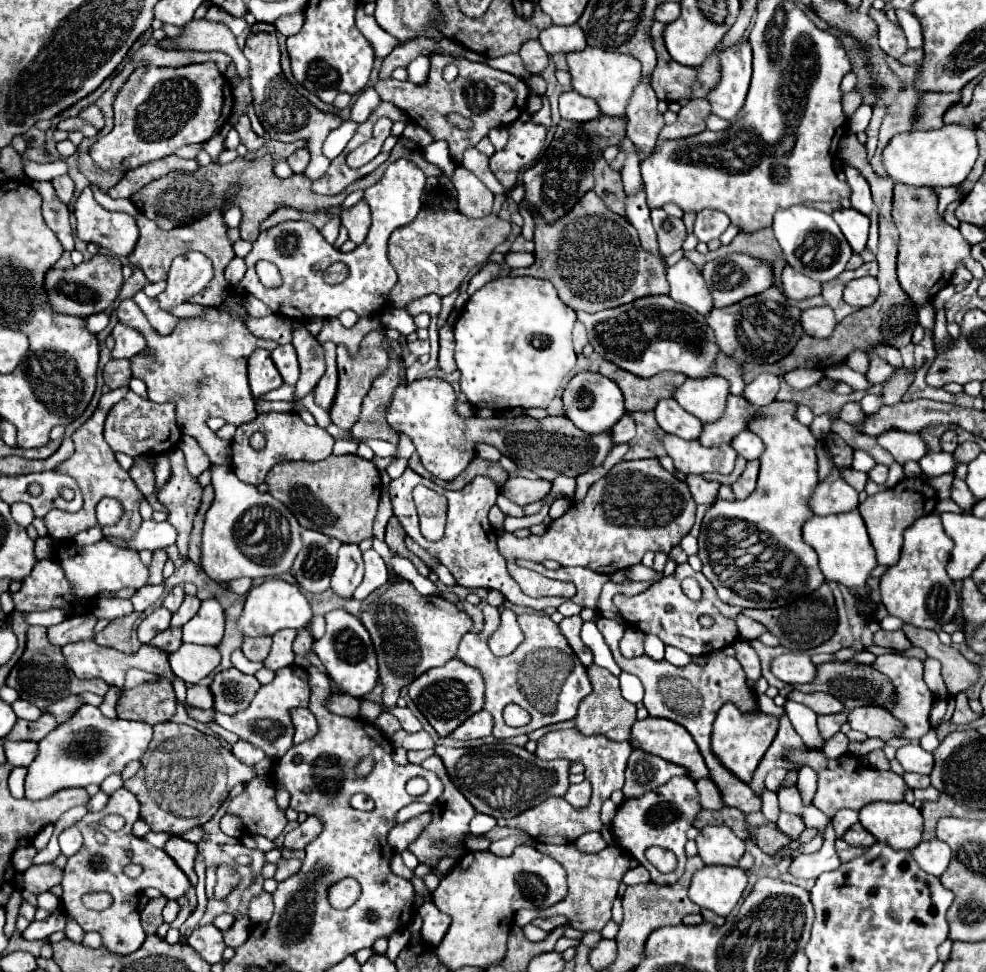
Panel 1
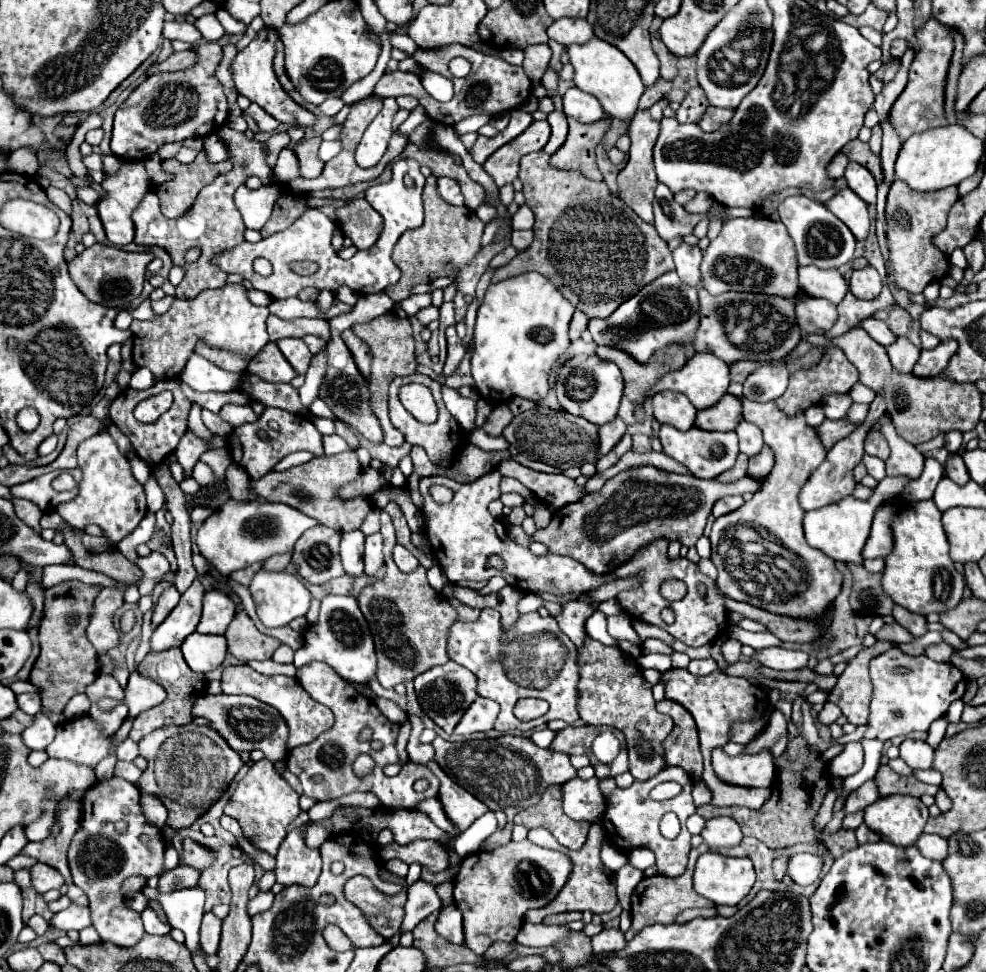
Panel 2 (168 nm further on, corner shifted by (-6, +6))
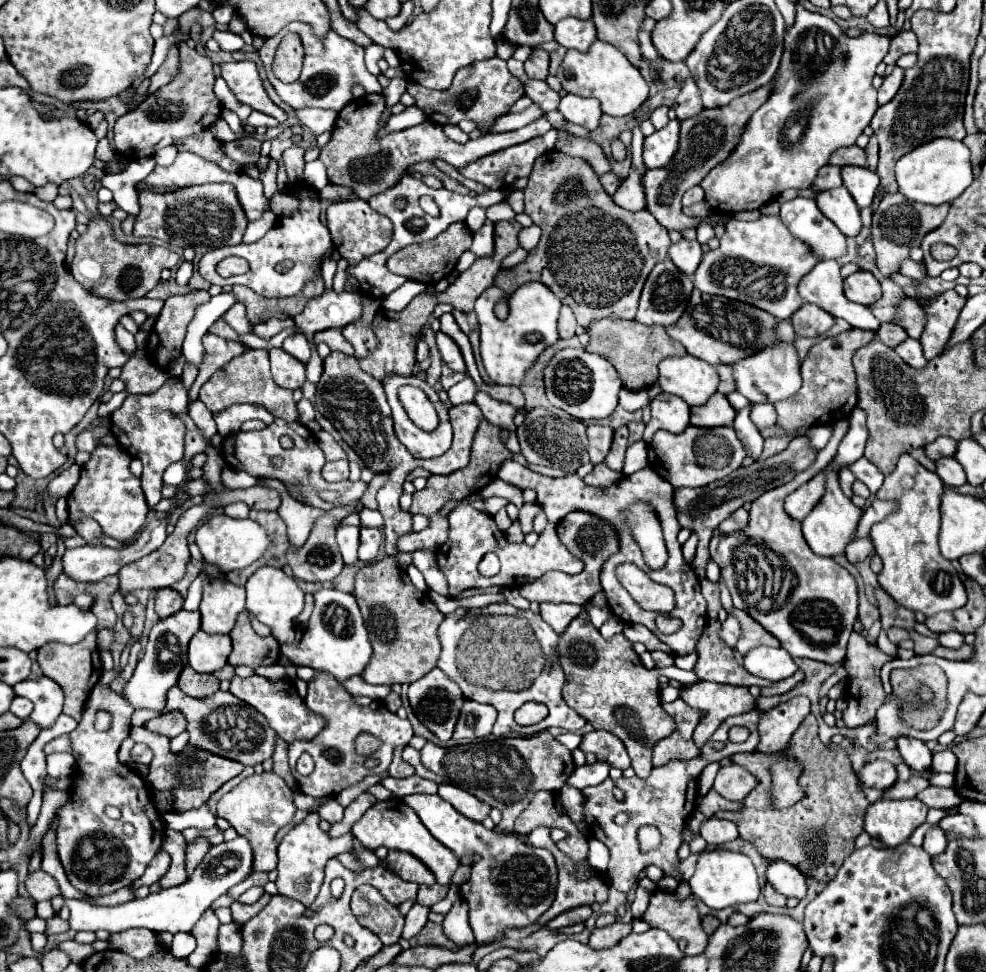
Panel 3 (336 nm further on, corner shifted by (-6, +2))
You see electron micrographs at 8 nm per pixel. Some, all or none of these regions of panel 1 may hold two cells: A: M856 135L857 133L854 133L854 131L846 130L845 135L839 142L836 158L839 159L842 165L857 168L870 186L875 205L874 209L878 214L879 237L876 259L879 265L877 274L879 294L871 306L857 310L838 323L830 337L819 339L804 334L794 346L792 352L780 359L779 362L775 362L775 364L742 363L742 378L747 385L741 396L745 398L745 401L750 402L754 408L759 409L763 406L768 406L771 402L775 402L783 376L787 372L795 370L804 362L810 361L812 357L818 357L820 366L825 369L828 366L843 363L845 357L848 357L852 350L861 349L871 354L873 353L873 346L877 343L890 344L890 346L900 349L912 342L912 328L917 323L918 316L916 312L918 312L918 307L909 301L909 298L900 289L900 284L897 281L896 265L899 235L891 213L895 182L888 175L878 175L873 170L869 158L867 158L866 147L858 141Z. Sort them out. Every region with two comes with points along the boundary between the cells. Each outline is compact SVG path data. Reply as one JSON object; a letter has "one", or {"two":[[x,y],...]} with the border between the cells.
{"A":{"two":[[780,379],[773,373],[762,372],[747,384]]}}

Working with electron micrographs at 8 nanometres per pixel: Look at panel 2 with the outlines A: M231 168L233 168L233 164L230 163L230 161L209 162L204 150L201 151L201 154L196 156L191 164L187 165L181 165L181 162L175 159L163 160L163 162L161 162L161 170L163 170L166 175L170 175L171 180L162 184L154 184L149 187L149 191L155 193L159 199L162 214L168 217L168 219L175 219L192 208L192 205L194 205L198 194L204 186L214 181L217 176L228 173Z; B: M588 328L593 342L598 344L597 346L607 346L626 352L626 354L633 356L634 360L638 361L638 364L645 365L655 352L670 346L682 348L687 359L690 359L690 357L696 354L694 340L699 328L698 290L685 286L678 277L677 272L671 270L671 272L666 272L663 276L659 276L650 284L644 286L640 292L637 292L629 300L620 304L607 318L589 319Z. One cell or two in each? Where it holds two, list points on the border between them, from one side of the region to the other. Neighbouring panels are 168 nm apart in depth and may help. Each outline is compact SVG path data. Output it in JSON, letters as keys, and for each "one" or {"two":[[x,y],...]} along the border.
{"A":"one","B":"one"}

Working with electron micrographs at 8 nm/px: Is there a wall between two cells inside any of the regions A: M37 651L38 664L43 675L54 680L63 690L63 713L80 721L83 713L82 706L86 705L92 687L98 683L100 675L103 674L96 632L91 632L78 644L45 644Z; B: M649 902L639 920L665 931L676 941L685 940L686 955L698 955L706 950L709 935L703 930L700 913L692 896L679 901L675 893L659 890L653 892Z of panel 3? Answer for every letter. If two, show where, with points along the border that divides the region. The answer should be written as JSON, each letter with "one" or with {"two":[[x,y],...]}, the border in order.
{"A":"one","B":"one"}

